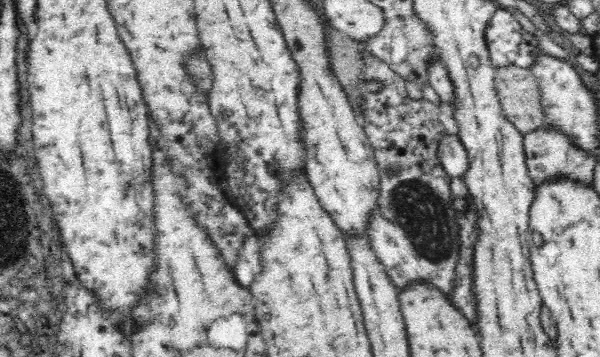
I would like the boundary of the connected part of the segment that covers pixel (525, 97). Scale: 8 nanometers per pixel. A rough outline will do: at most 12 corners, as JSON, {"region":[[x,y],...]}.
{"region":[[496,67],[501,115],[522,135],[545,126],[534,73]]}

